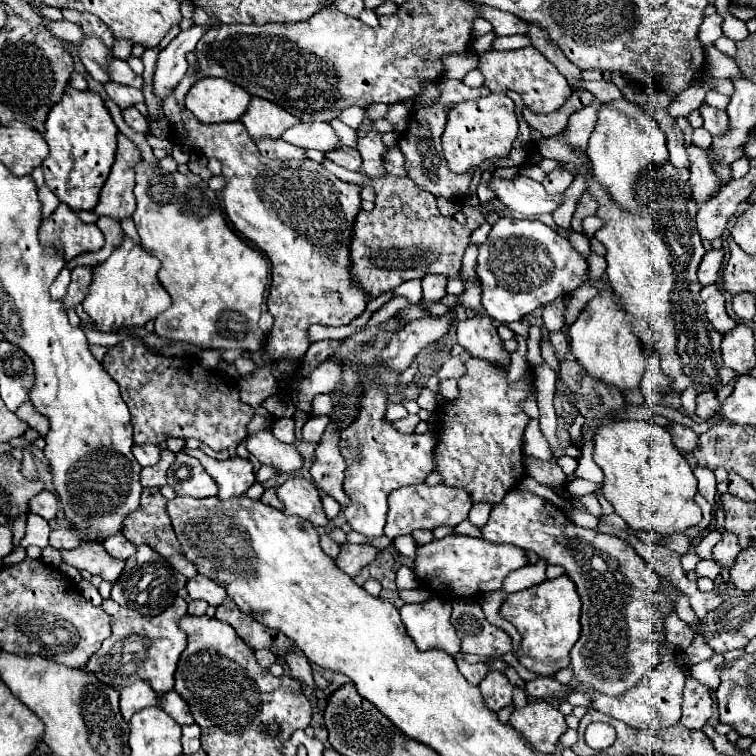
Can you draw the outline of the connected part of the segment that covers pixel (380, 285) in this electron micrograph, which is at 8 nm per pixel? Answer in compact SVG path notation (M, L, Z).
M408 177L378 179L378 203L366 213L360 211L354 225L352 239L352 275L360 287L374 299L380 293L392 291L404 281L422 279L428 273L444 277L456 277L462 267L462 255L470 243L470 235L486 219L478 207L464 207L468 217L466 225L460 225L454 217L440 215L432 193L424 193Z

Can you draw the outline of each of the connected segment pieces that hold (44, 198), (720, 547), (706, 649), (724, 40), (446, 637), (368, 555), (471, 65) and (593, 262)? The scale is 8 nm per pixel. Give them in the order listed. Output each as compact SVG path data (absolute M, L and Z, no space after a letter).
M44 185L40 191L38 191L38 199L40 199L40 203L42 203L42 217L46 219L58 205L60 205L60 201L58 201L58 197L56 195L52 195L50 193L50 189Z
M722 531L722 539L712 547L712 559L718 565L724 567L732 567L732 563L736 561L736 555L740 553L740 545L738 545L738 537L730 531Z
M695 632L694 639L685 654L691 664L694 665L709 659L713 655L713 651L711 647L706 644L702 635Z
M720 37L714 45L716 45L716 49L718 49L718 51L722 51L724 55L728 55L730 59L734 59L734 57L736 57L736 45L734 45L734 41L730 41L728 37Z
M430 597L422 603L408 603L400 609L402 623L420 651L438 647L448 655L460 653L460 639L450 623L452 601Z
M364 543L364 545L342 545L342 553L336 561L336 565L348 573L350 577L356 577L358 571L368 565L374 557L378 555L378 549L372 543Z
M452 53L442 57L444 63L444 77L448 79L462 79L464 73L478 67L478 55L476 53Z
M590 247L590 255L588 255L588 265L590 265L590 277L592 279L598 279L598 277L604 277L604 269L606 269L606 259L598 253L592 251Z

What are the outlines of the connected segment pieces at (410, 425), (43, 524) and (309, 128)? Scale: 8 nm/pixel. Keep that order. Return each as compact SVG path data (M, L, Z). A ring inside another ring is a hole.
M409 414L404 417L404 419L398 419L392 423L392 427L400 433L414 433L416 425L419 423L420 419L416 414Z
M29 513L26 520L26 532L20 546L27 548L35 545L44 549L44 547L49 546L50 532L47 520L34 513Z
M298 123L292 129L286 129L282 139L302 149L316 151L332 151L340 145L340 137L330 127L330 123Z

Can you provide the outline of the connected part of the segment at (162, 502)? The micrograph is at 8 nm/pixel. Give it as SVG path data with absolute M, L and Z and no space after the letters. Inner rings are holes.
M144 487L142 489L142 501L140 501L140 509L136 513L130 513L126 523L124 523L124 537L132 543L132 545L148 545L152 547L156 553L160 553L176 571L180 571L184 577L194 577L198 571L196 567L184 557L182 549L180 549L180 543L176 539L176 533L172 529L172 523L170 523L170 517L166 513L166 503L168 499L160 495L160 491L156 487Z

